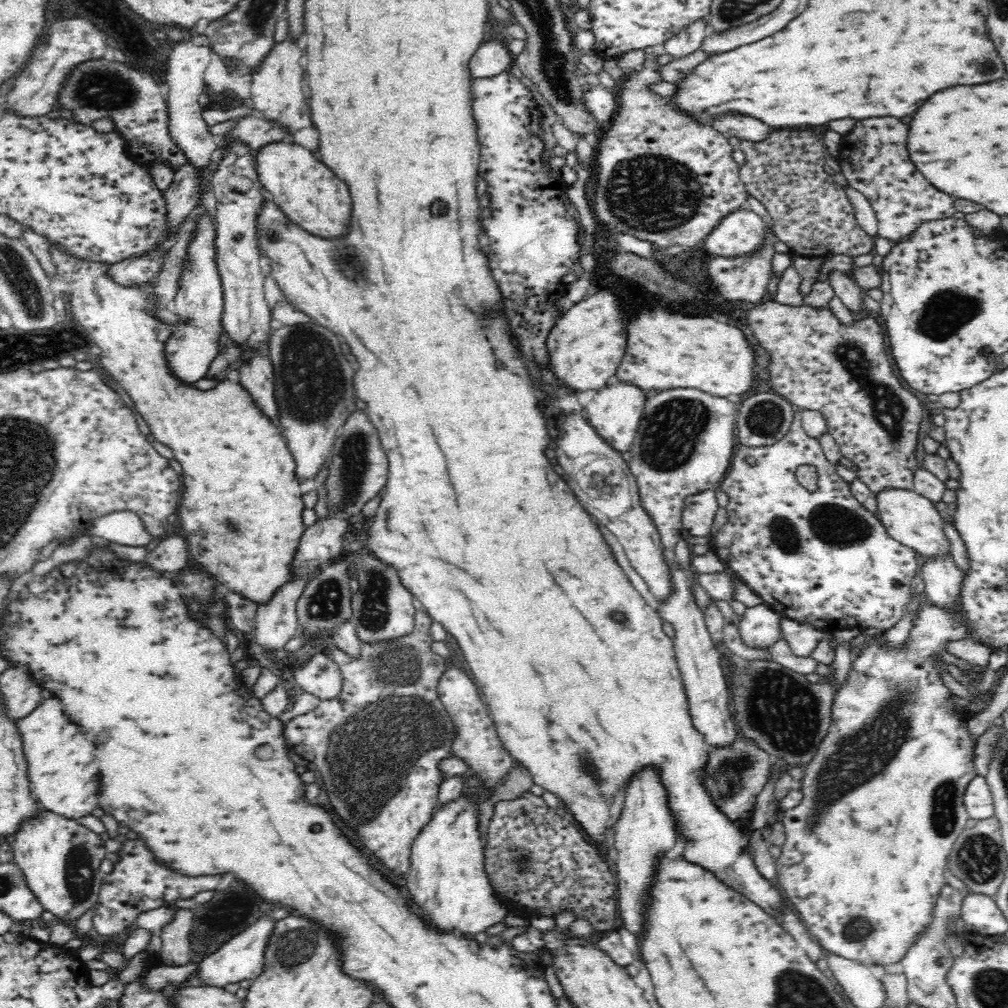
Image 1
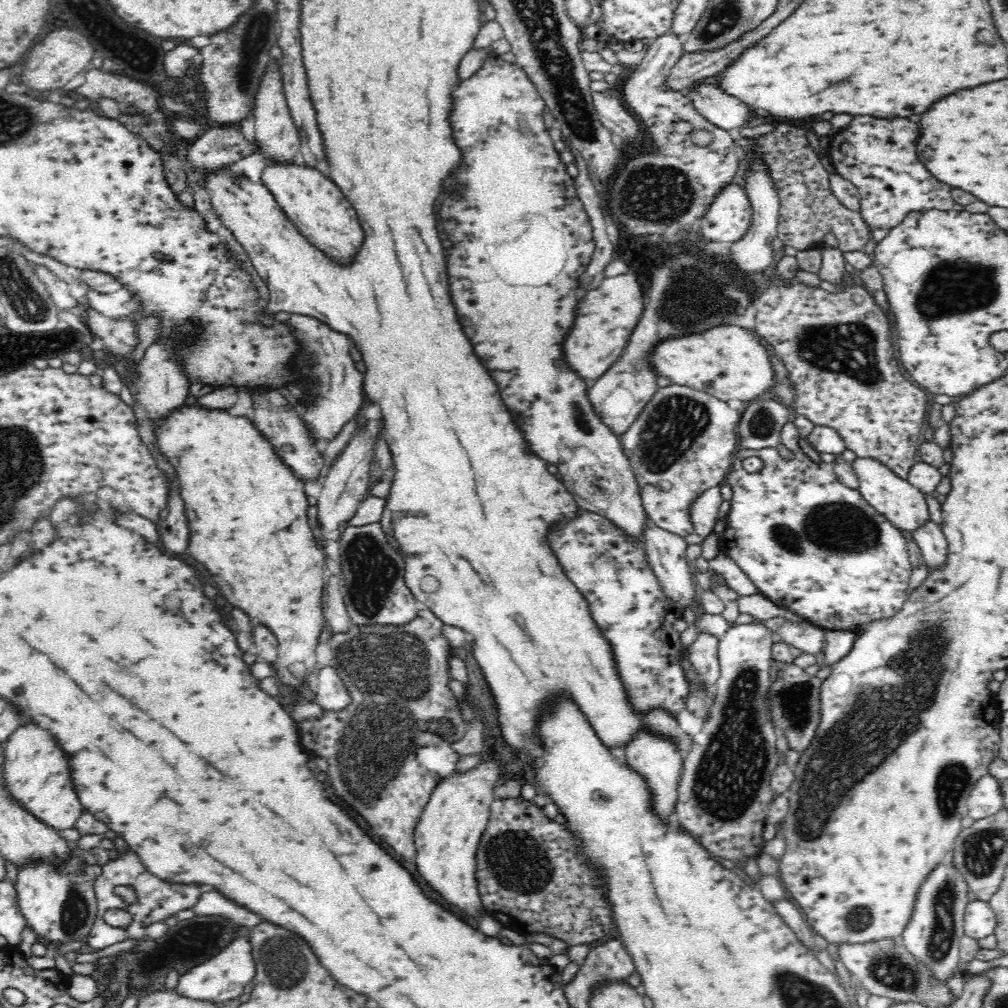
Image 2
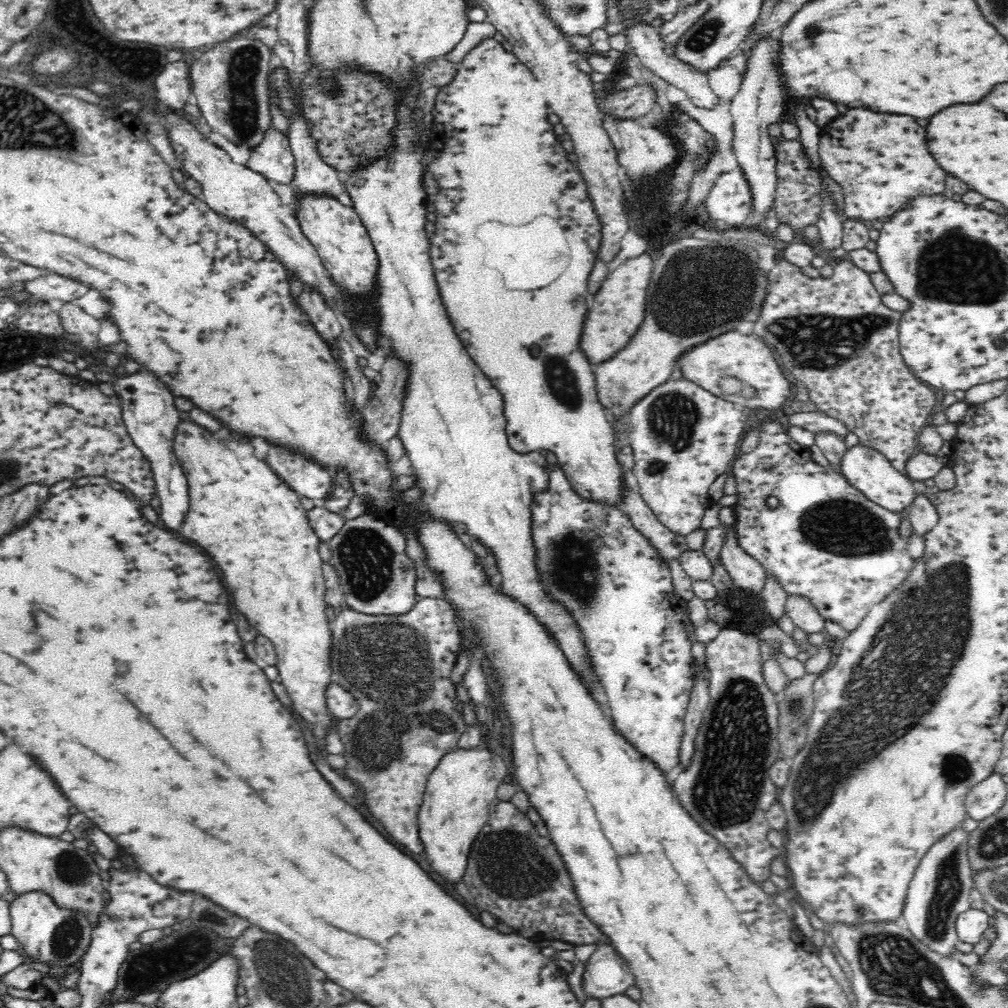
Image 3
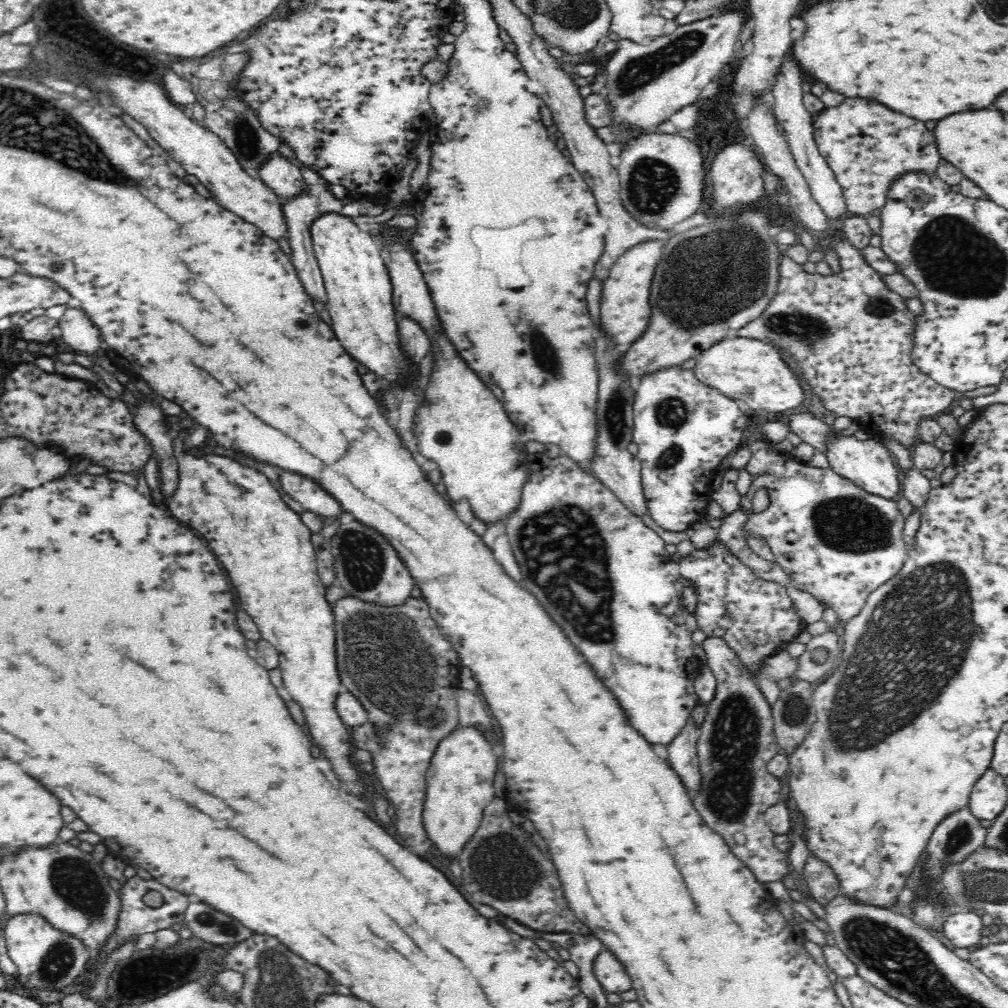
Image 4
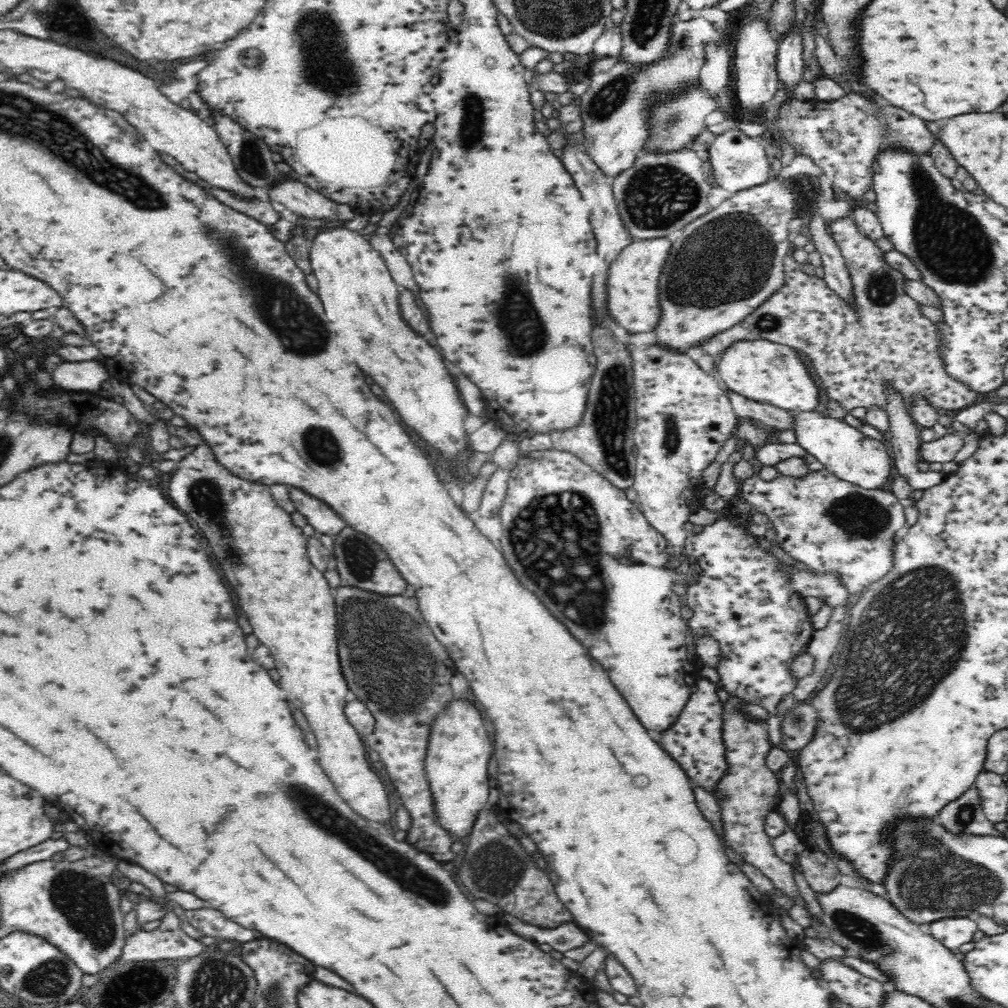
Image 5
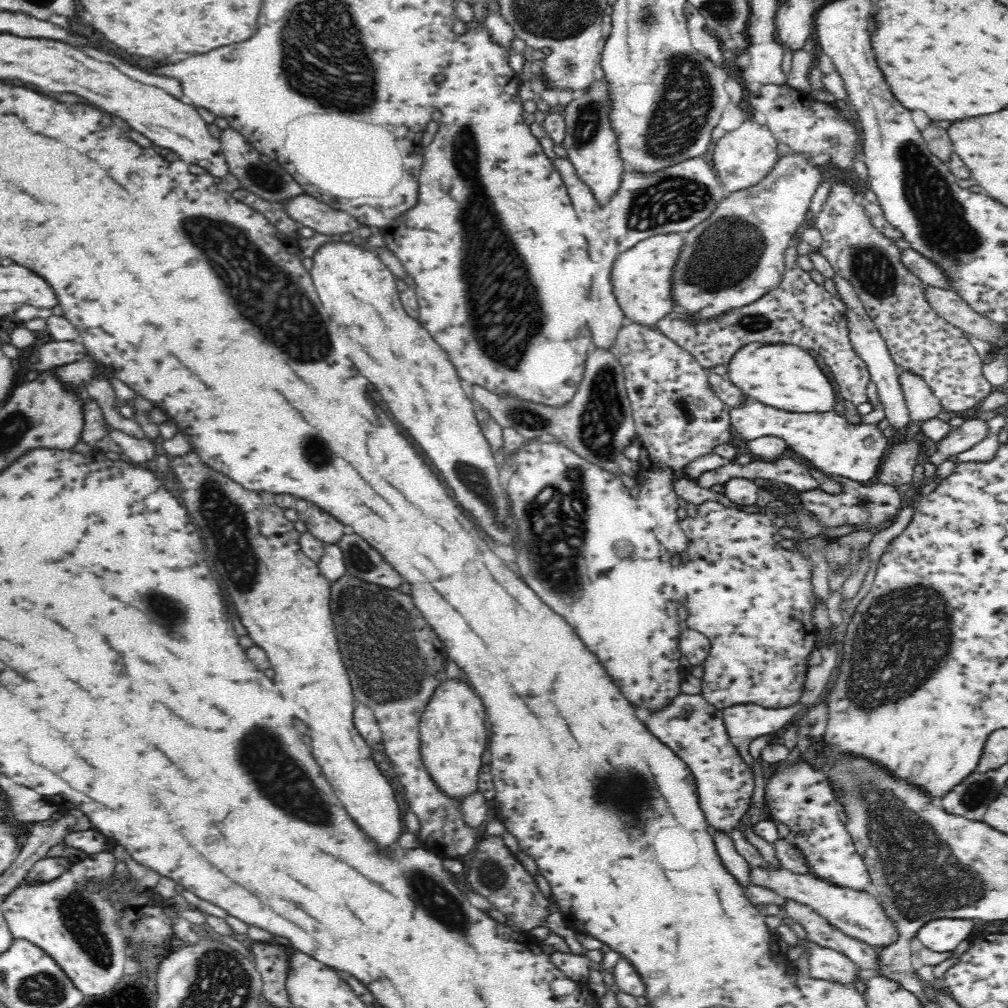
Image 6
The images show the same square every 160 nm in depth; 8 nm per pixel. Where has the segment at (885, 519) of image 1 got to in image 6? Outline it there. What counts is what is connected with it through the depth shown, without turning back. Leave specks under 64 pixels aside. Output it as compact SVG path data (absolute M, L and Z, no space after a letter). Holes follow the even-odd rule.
M746 393L741 394L741 403L739 405L729 407L730 424L734 432L738 432L738 436L746 438L746 440L756 440L764 436L772 436L779 438L791 452L798 454L800 458L804 458L812 466L819 469L824 475L836 474L839 477L866 483L872 479L879 469L880 461L884 452L887 450L887 439L878 428L878 423L860 423L854 424L842 415L832 412L812 412L799 413L783 411L779 408L771 407L764 404Z

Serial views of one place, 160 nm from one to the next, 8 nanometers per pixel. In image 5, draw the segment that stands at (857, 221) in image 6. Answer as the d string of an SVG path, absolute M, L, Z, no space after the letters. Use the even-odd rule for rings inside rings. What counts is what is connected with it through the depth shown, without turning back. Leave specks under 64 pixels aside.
M852 216L834 218L826 225L849 271L860 311L844 306L851 312L842 312L842 320L846 320L846 332L842 332L842 336L850 340L854 352L804 352L808 358L814 356L814 360L818 360L824 387L830 384L830 388L838 388L850 404L866 404L866 409L876 405L885 410L884 384L894 384L904 393L908 411L916 393L922 393L936 408L971 407L978 398L978 391L949 374L942 356L944 333L937 323L922 314L920 304L906 292L904 274L885 260L884 250L858 227ZM854 392L862 392L862 400L858 400Z

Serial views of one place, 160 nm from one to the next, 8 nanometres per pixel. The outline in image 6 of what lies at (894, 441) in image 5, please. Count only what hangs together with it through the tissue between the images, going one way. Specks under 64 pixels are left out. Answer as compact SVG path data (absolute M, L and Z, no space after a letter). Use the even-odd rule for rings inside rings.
M838 275L834 278L834 284L840 295L840 299L842 299L842 302L848 309L847 327L851 345L859 354L859 357L867 364L870 379L876 384L879 398L882 399L882 403L884 403L885 418L890 422L890 426L892 426L894 430L901 430L911 421L902 396L900 383L898 383L898 376L900 376L901 369L892 360L884 337L879 333L875 322L870 319L867 310L863 308L862 302L856 297L853 288L851 288L844 279L840 279Z

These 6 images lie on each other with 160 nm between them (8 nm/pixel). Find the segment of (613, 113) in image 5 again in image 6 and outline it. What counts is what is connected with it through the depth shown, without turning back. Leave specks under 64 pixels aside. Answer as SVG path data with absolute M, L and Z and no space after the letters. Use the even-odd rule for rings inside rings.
M602 79L596 80L588 91L577 95L563 110L565 131L560 144L574 167L575 175L588 187L596 204L602 208L609 204L620 188L625 173L623 162L617 155L615 136L607 123L608 104L607 84Z

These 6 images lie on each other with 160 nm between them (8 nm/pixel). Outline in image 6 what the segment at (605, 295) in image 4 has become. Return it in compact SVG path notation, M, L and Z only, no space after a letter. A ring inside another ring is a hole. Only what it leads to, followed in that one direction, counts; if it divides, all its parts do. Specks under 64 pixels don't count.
M672 232L646 238L631 250L619 254L611 271L611 281L627 321L652 326L677 309L673 296L673 275L684 244L684 234Z

